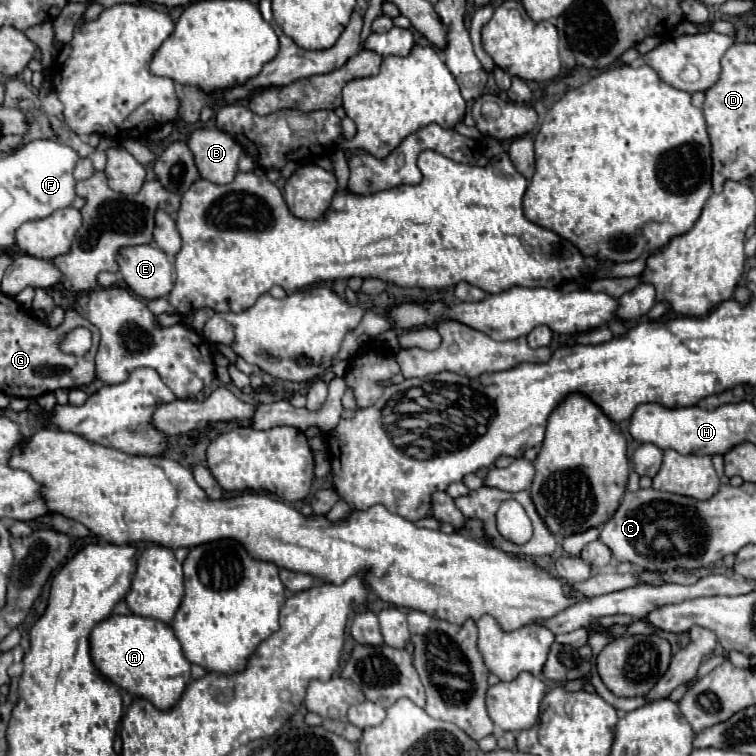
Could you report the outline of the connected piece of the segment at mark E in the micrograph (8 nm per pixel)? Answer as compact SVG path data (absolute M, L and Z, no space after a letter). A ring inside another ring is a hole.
M154 245L120 249L118 265L126 285L142 299L152 301L172 291L174 265L168 255Z

